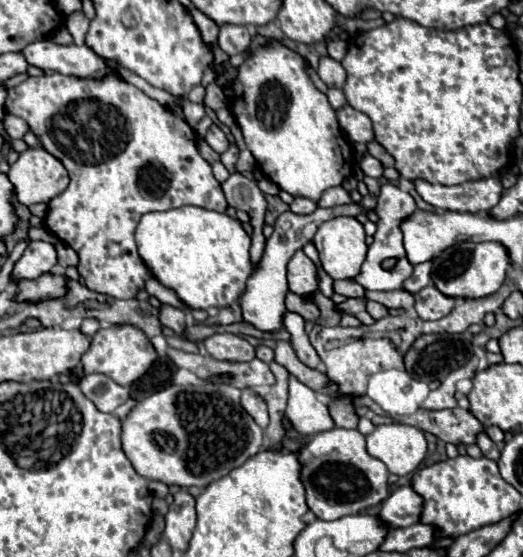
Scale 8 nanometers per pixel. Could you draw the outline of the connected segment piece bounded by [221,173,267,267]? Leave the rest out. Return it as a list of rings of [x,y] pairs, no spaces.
[[[233,173],[223,185],[221,185],[225,199],[229,207],[239,207],[249,213],[251,219],[251,263],[259,263],[259,255],[263,255],[265,247],[265,235],[263,235],[263,223],[265,223],[265,211],[267,201],[263,197],[263,191],[257,187],[257,183],[241,173]]]

